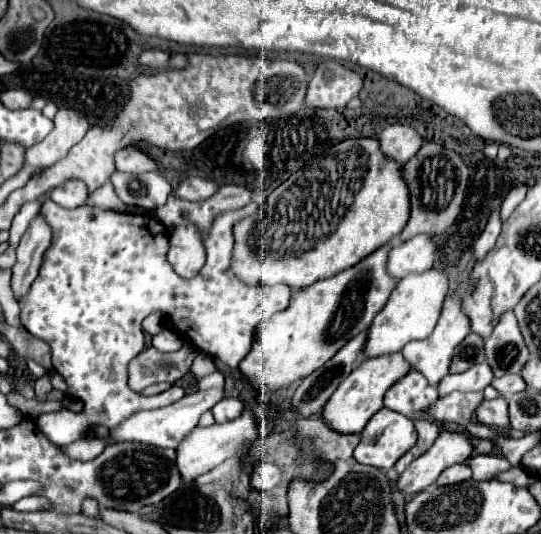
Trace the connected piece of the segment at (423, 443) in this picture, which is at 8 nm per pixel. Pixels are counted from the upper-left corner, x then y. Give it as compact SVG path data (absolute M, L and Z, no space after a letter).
M414 421L414 425L416 425L416 431L418 431L418 443L416 443L406 455L402 455L402 457L398 459L398 463L394 465L394 469L396 469L398 473L404 473L404 469L406 469L416 457L420 457L424 451L428 451L428 447L432 447L434 439L436 439L438 433L440 433L440 429L438 429L436 423Z

